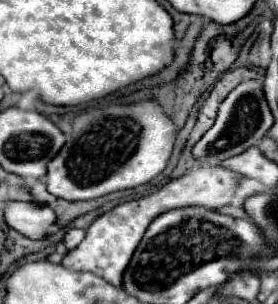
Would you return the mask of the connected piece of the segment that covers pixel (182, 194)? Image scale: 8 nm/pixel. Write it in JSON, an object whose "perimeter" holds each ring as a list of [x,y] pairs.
{"perimeter":[[[206,165],[206,167],[194,167],[188,173],[184,173],[178,179],[168,181],[162,189],[134,199],[134,201],[126,201],[106,213],[102,213],[86,231],[84,241],[68,251],[62,259],[62,265],[76,269],[76,271],[92,271],[98,277],[106,279],[108,283],[112,283],[114,287],[122,285],[122,273],[124,267],[128,265],[136,245],[140,243],[140,239],[144,237],[144,231],[148,229],[148,225],[154,221],[154,217],[158,217],[164,211],[170,209],[178,209],[178,207],[188,207],[188,205],[202,205],[202,207],[224,207],[232,203],[232,197],[236,193],[236,189],[240,187],[240,183],[246,177],[230,171],[222,165]]]}

